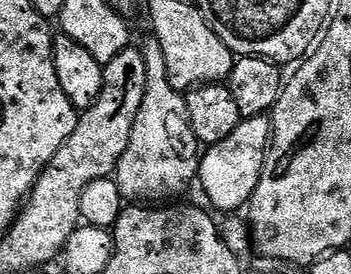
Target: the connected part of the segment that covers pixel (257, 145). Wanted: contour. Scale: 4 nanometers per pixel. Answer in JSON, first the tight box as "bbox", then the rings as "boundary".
{"bbox":[197,117,271,211],"boundary":[[[270,117],[245,118],[225,140],[206,147],[199,160],[197,185],[203,194],[219,210],[242,211],[248,205],[261,180],[263,165],[267,159],[267,147],[271,140]]]}

